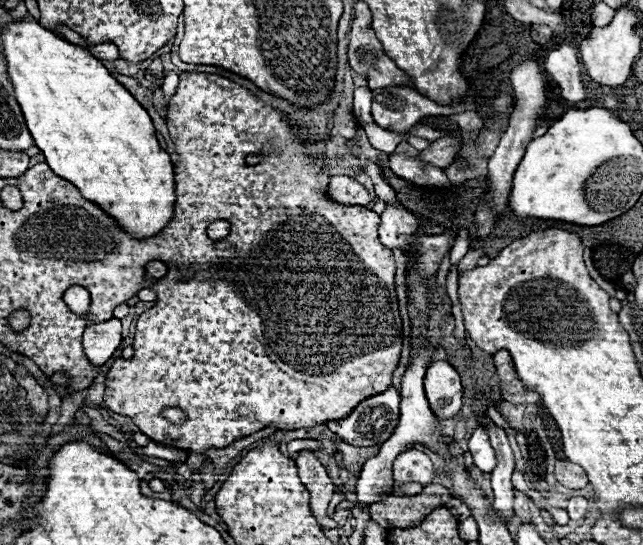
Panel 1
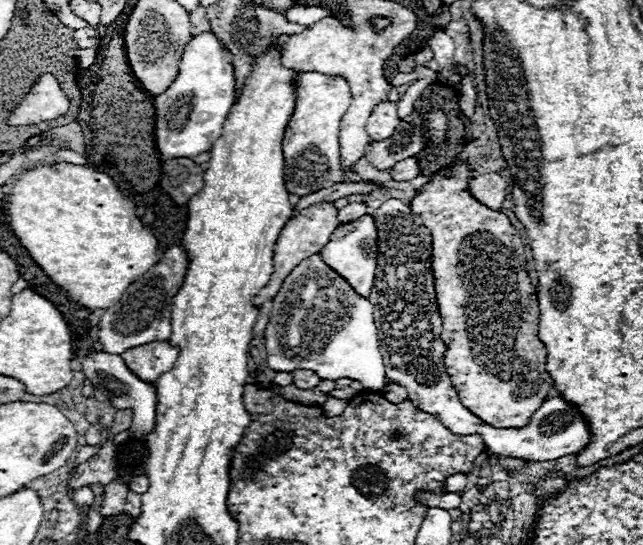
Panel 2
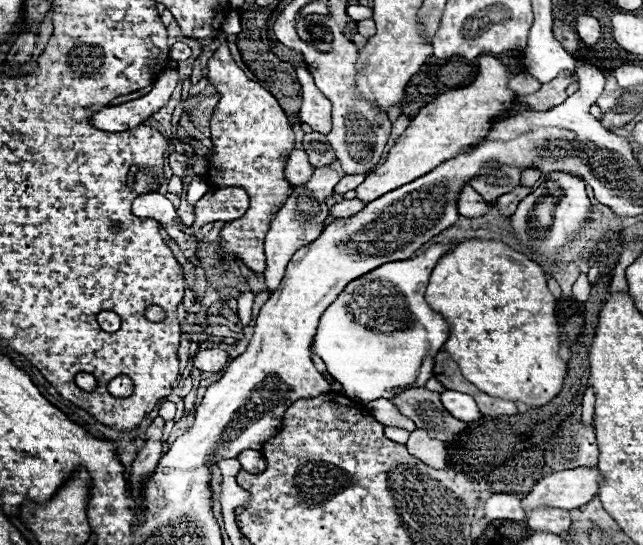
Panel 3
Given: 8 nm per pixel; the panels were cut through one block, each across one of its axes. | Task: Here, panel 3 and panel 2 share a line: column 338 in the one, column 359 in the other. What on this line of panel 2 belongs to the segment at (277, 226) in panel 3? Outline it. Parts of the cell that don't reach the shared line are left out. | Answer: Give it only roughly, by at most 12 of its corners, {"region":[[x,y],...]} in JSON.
{"region":[[300,74],[284,132],[284,182],[308,196],[344,172],[338,130],[352,100],[342,76]]}

